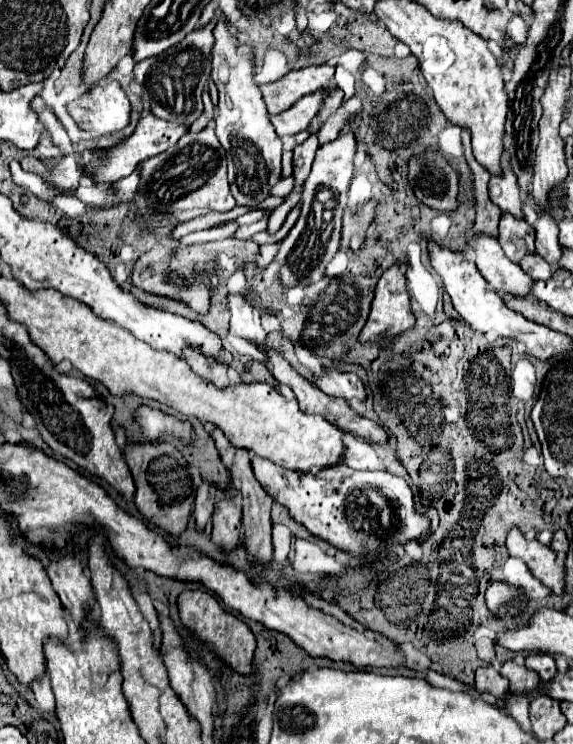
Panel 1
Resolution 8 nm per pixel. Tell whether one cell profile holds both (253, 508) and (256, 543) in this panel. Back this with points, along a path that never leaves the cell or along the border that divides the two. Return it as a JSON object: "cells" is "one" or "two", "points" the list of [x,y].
{"cells":"one","points":[[259,526]]}

